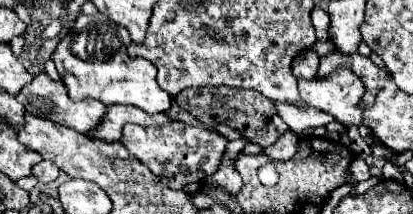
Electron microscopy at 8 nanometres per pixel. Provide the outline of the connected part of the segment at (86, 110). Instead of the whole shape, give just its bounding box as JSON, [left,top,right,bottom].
[16,72,106,134]

